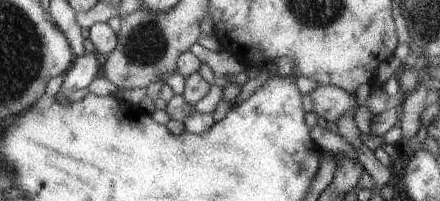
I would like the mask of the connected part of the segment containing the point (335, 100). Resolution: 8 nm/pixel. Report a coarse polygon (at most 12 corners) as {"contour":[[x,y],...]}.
{"contour":[[334,85],[310,93],[313,111],[328,122],[356,109],[355,95]]}

